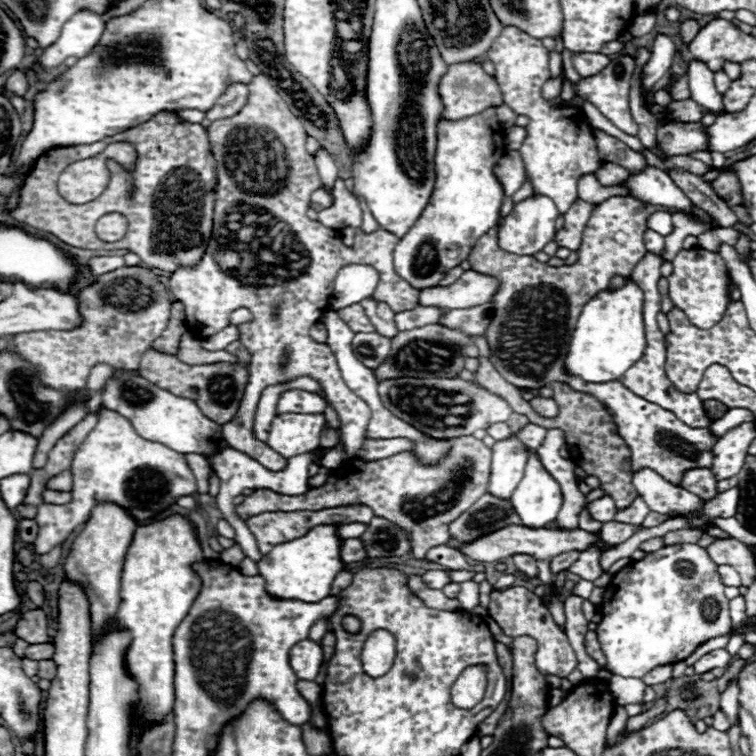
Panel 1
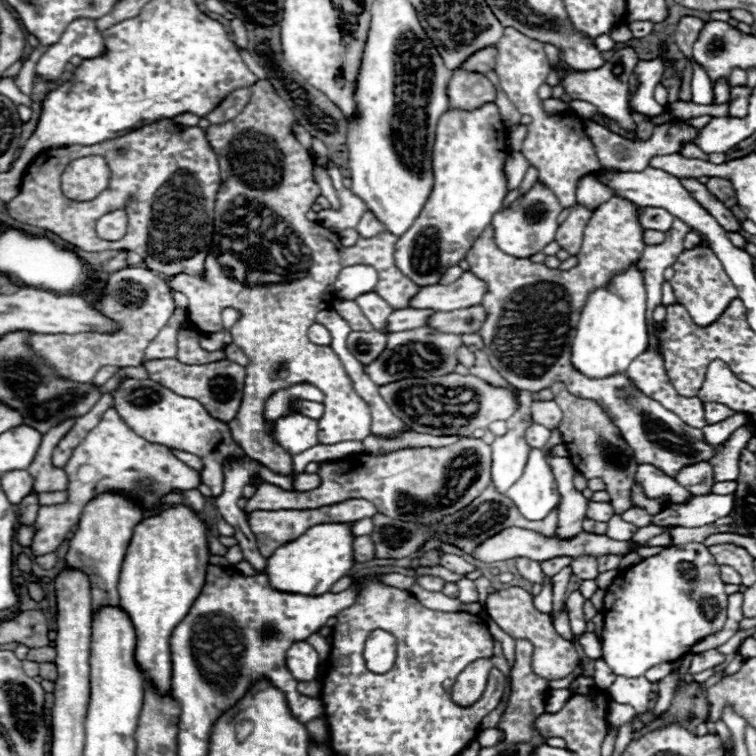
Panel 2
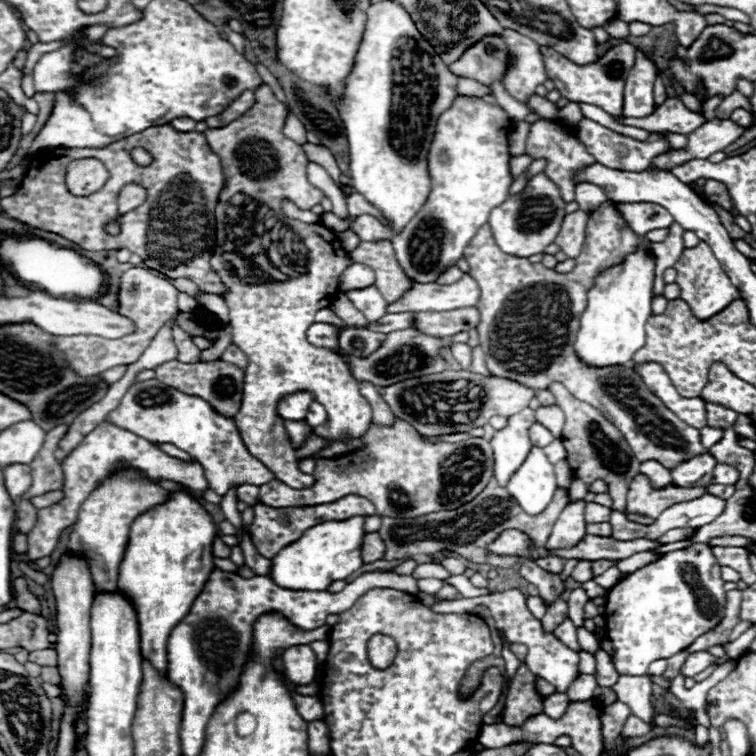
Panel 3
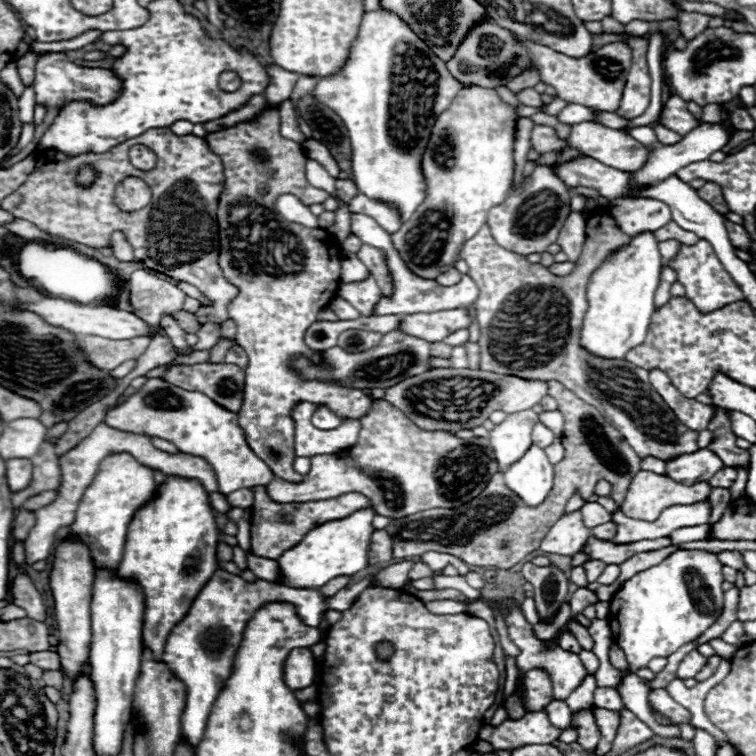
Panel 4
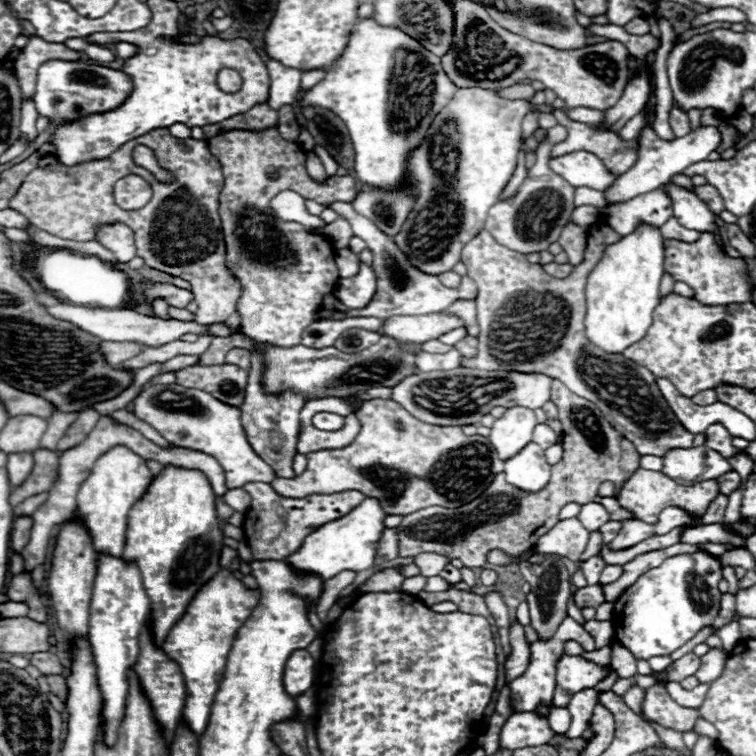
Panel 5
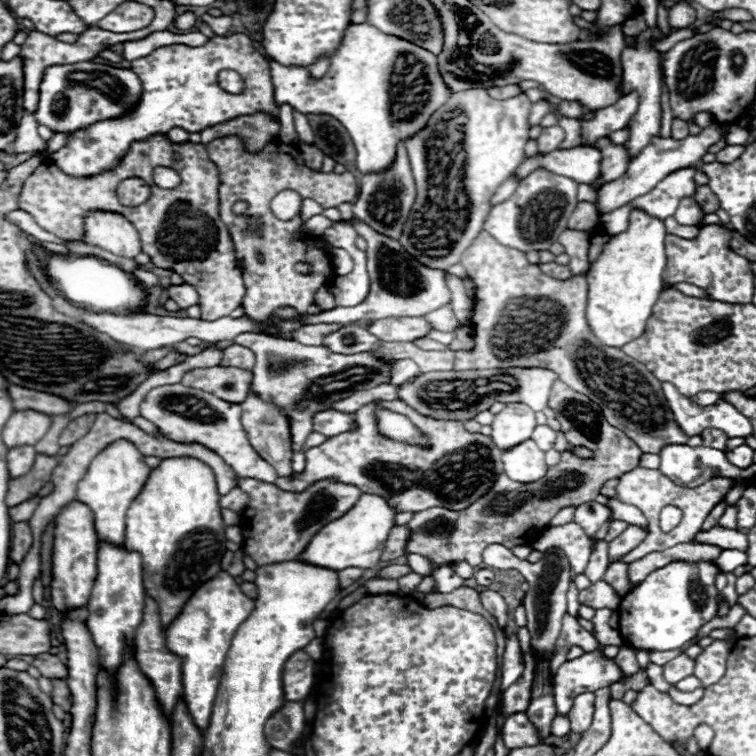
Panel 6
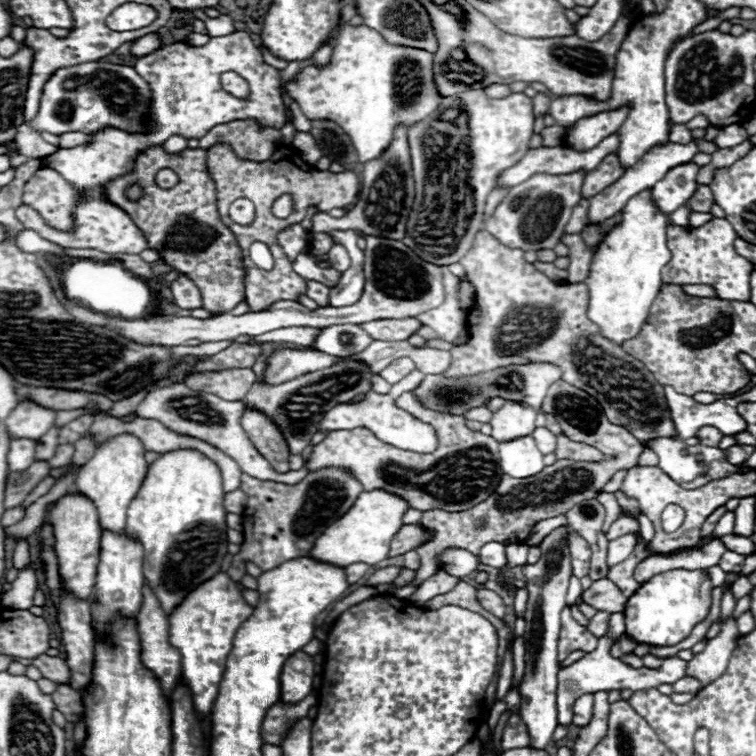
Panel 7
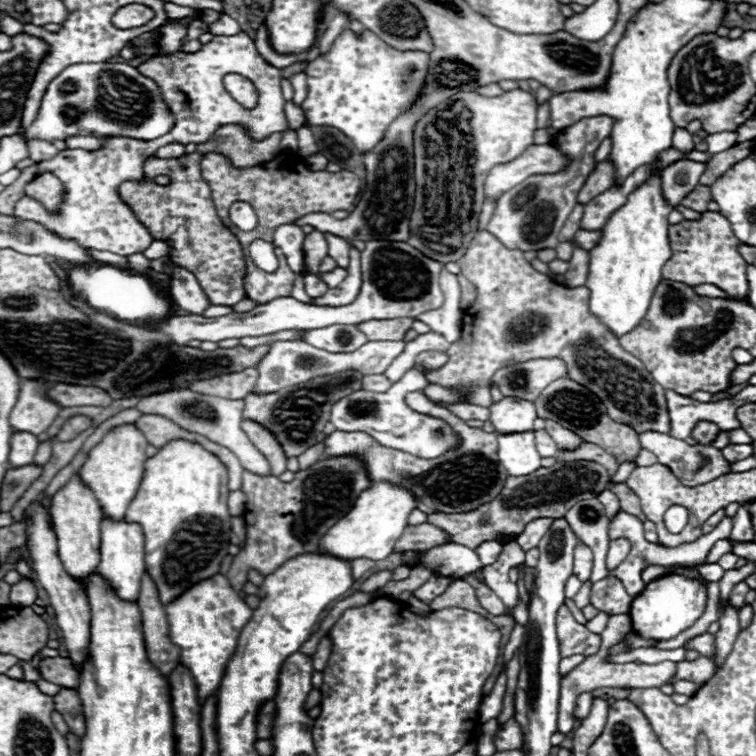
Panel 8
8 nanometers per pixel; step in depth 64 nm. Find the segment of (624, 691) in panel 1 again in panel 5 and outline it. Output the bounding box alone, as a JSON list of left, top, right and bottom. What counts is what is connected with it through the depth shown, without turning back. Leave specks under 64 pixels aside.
[624,686,688,754]

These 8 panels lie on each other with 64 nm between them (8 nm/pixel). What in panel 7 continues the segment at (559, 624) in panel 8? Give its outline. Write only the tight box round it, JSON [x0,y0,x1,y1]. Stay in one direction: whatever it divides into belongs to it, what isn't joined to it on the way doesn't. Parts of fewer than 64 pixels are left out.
[558,606,598,662]

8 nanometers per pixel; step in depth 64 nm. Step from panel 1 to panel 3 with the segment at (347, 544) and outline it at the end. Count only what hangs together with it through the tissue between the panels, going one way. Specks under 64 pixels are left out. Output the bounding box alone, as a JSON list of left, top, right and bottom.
[360,532,384,562]

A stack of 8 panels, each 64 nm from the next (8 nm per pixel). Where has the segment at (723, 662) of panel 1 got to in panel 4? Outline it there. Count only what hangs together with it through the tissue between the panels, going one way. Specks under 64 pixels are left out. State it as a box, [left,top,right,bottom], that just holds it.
[676,650,708,680]

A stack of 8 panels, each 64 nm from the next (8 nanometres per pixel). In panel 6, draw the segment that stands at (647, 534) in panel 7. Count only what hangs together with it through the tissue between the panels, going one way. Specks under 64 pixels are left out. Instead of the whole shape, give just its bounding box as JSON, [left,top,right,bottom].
[606,498,648,528]

